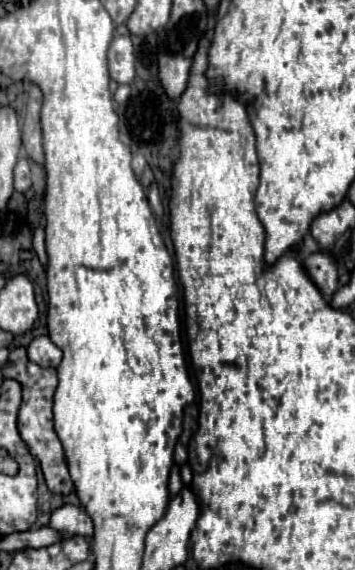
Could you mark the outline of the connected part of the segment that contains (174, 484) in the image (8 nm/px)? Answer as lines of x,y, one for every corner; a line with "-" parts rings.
175,465
171,469
171,475
169,475
169,495
175,497
181,489
183,489
183,481
181,481
181,475
179,475
179,467

